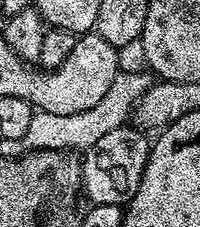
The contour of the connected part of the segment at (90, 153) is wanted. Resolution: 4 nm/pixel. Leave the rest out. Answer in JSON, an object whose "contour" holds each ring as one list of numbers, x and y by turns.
{"contour":[[125,124,117,127,117,131,109,131,109,135,97,139,97,143,82,154,83,191,91,205,126,206,133,195,137,195,145,163,151,154,152,142,149,137,147,141,146,136,148,134,142,128]]}

